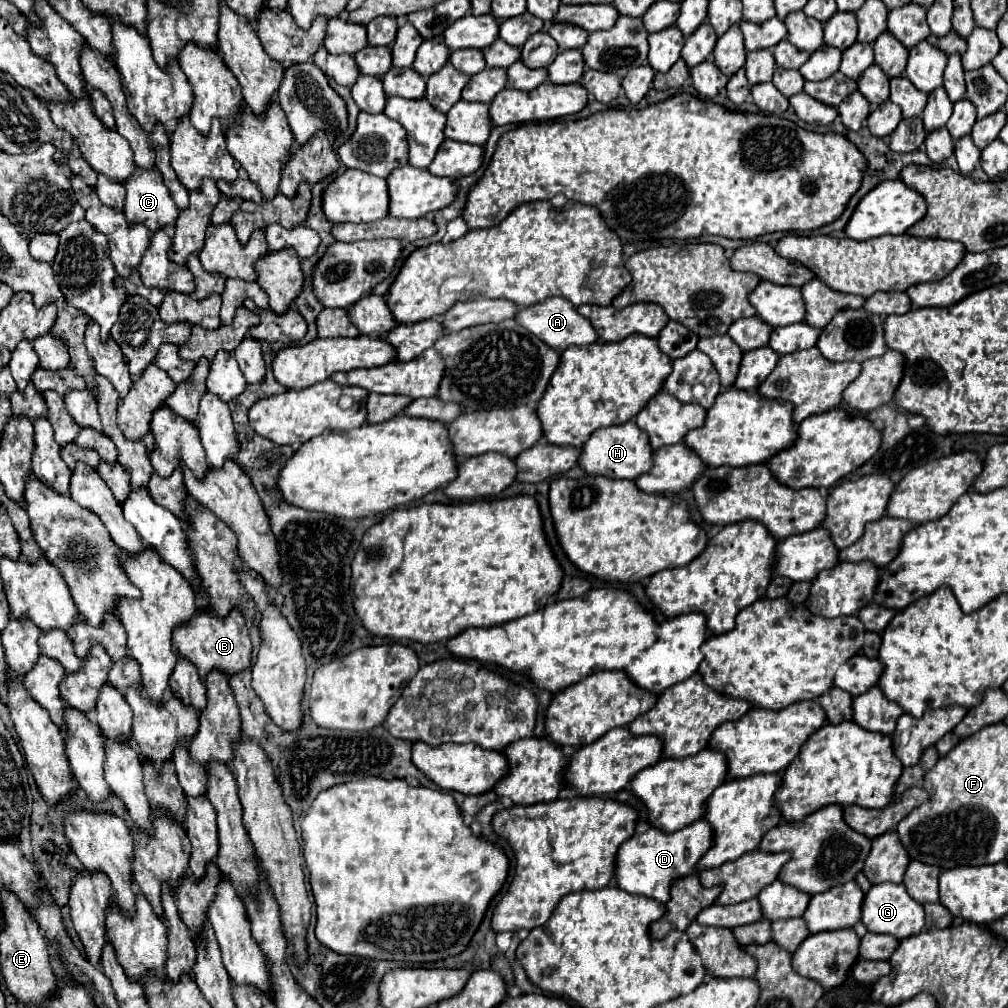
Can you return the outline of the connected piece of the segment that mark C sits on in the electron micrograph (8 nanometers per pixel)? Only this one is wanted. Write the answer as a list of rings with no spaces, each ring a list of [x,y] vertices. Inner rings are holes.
[[[135,170],[125,182],[125,218],[133,224],[143,224],[153,232],[175,226],[179,208],[175,206],[159,170]]]

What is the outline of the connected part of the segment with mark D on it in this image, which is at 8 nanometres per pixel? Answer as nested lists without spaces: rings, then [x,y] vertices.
[[[697,820],[677,832],[663,832],[659,828],[649,828],[643,834],[635,834],[627,840],[617,854],[617,886],[627,890],[629,894],[657,898],[659,902],[667,902],[671,898],[671,884],[677,878],[685,878],[697,870],[703,854],[713,846],[713,828],[705,820]]]

